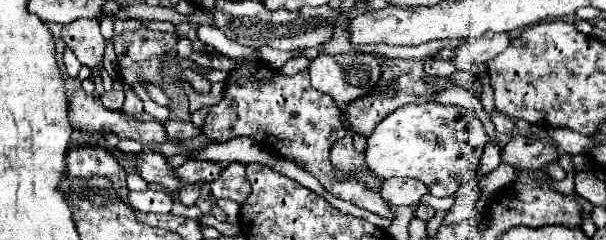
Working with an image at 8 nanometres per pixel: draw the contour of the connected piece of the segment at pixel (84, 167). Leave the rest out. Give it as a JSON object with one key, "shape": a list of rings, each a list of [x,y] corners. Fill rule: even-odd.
{"shape":[[[95,144],[73,146],[69,150],[67,160],[69,160],[67,170],[71,178],[85,178],[85,180],[89,180],[89,176],[107,178],[113,184],[115,192],[125,202],[125,192],[129,192],[127,174],[111,150],[107,150],[105,146],[95,146]]]}

